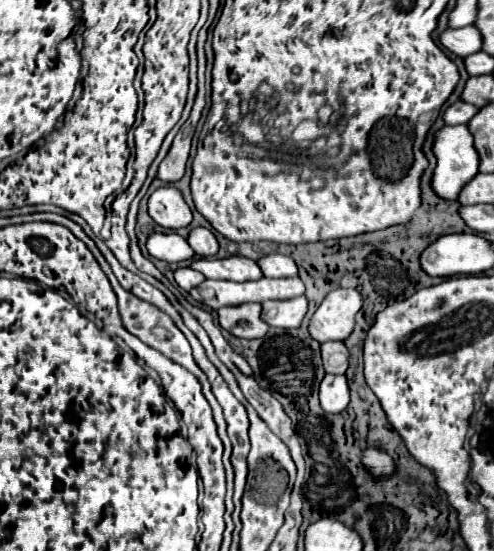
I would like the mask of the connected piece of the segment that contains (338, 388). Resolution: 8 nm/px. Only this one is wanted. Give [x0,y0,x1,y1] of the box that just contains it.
[319,375,349,413]

